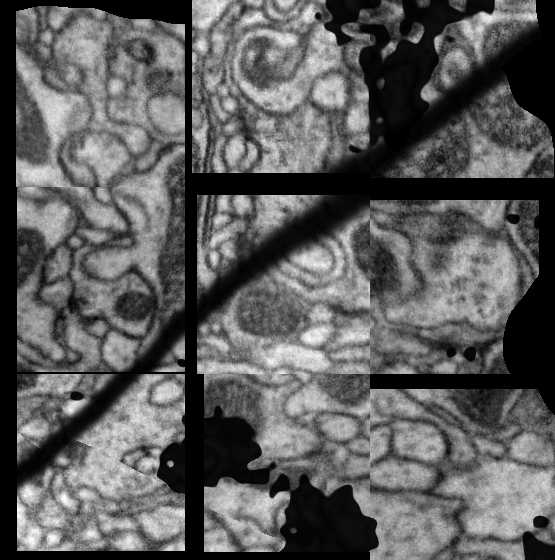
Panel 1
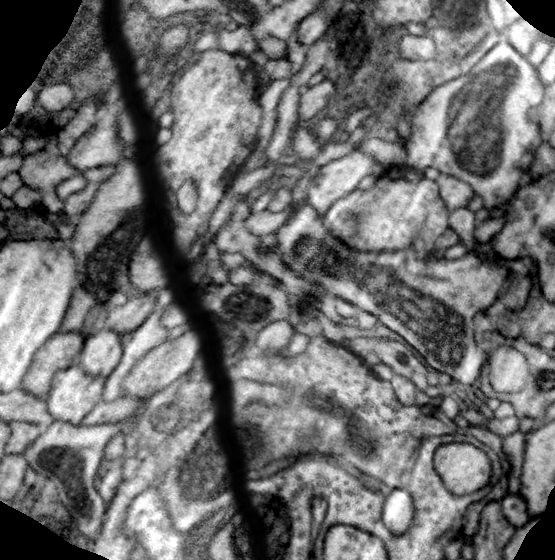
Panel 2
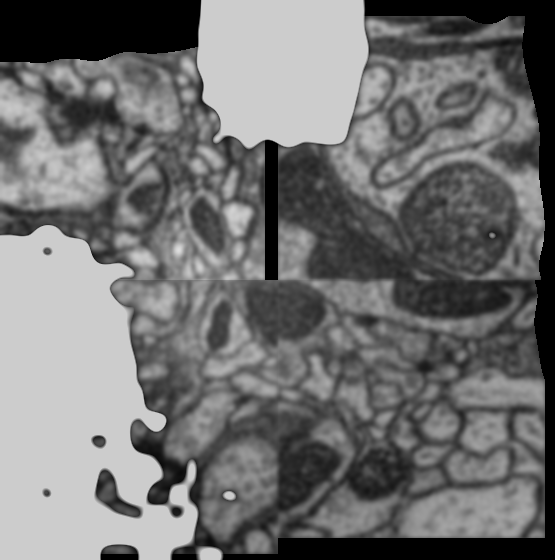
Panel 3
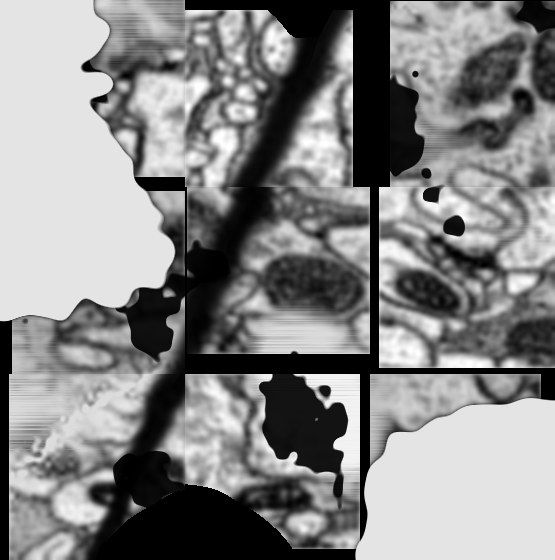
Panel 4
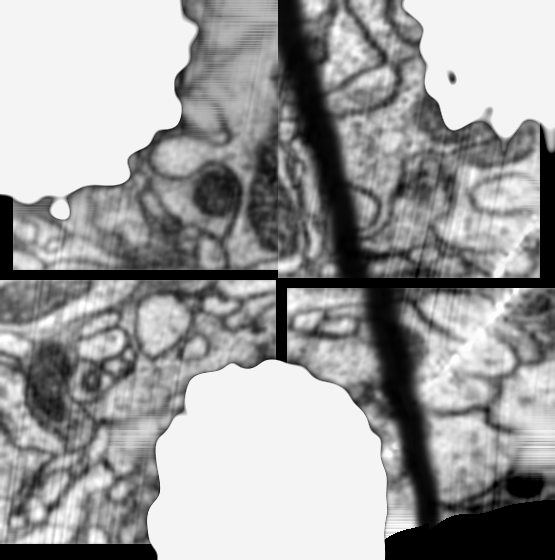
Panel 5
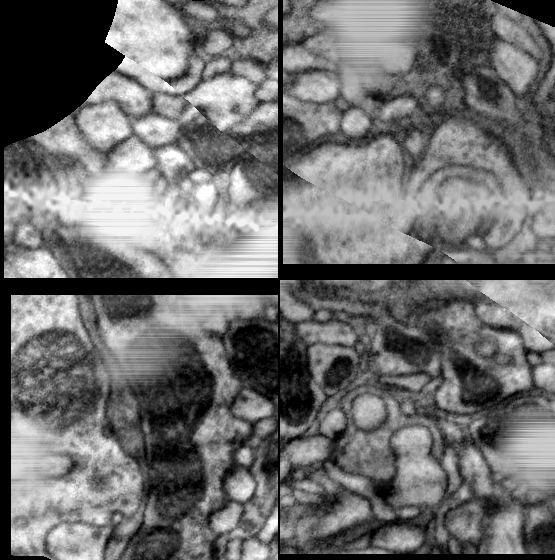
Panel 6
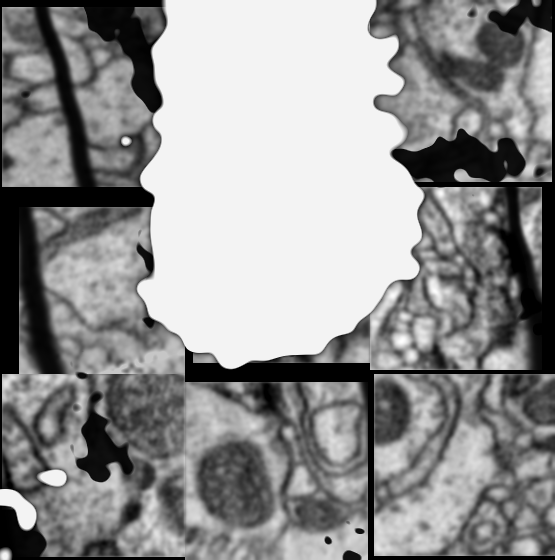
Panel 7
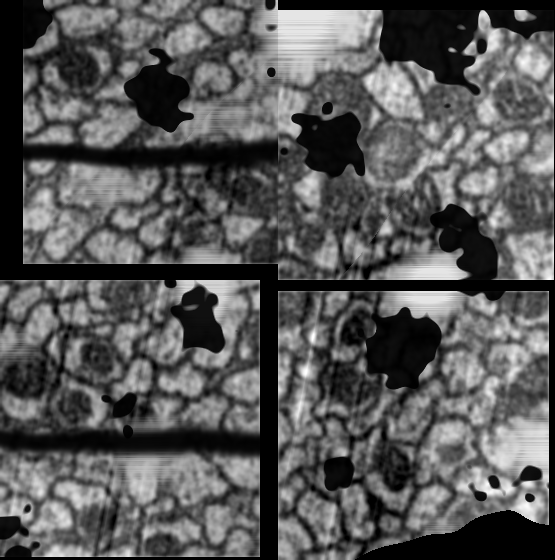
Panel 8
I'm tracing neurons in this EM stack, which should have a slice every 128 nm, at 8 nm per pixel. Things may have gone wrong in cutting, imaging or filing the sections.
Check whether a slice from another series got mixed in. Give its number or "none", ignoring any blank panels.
8

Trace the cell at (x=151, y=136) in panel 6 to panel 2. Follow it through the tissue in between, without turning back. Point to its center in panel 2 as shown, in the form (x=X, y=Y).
(x=94, y=320)

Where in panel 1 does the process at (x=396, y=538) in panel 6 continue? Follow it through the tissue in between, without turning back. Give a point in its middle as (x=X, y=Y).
(x=58, y=265)

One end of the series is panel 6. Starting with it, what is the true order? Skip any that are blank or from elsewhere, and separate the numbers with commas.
6, 3, 2, 1, 5, 4, 7

